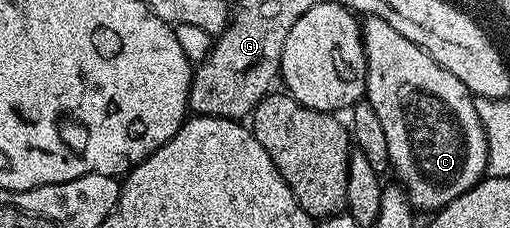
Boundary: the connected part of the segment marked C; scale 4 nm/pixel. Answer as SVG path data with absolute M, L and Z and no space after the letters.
M366 17L361 27L361 37L365 44L367 64L365 98L371 108L375 108L375 116L379 116L383 124L392 173L397 173L396 181L418 211L439 211L460 194L466 194L487 174L487 136L473 103L474 95L470 94L459 76L451 76L451 72L447 72L447 68L440 66L423 48L399 36L399 32L395 32L387 20Z

